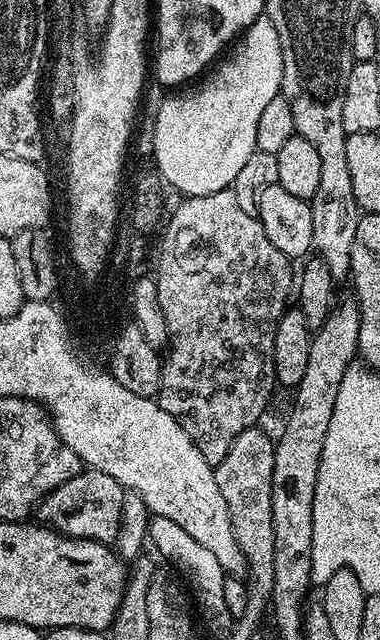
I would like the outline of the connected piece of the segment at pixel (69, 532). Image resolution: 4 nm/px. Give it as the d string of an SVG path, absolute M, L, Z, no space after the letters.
M84 468L76 477L61 483L61 487L54 489L39 502L37 517L48 529L54 529L64 537L111 543L118 535L124 492L123 486L117 483L117 479L113 479L113 475Z

